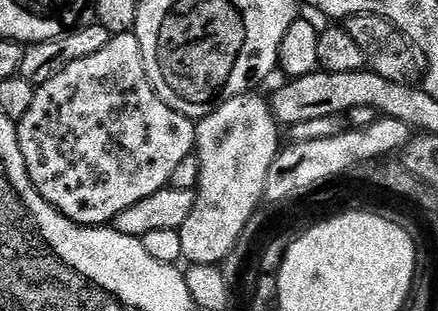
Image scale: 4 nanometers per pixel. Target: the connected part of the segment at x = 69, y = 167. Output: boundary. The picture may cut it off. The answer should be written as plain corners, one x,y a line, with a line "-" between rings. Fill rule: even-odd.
134,33
113,35
98,53
66,65
57,75
39,84
34,105
16,123
16,132
22,161
26,161
26,173
30,173
34,189
54,209
81,227
111,224
122,209
130,209
130,205
146,201
150,193
169,186
175,180
172,178
176,170
190,159
196,146
196,123
170,109
152,89

